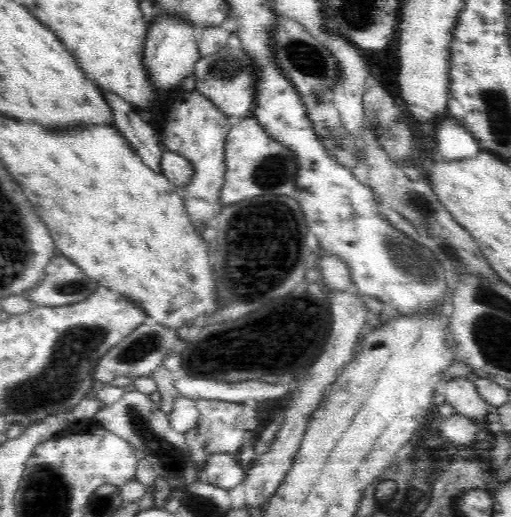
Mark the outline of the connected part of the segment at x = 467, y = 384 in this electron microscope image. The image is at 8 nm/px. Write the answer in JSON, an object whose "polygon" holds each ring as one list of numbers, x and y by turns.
{"polygon":[[466,377,441,384,440,392,445,396,446,404,451,404,455,408,457,415,475,423,480,423,491,410,489,403,478,393,475,384]]}

